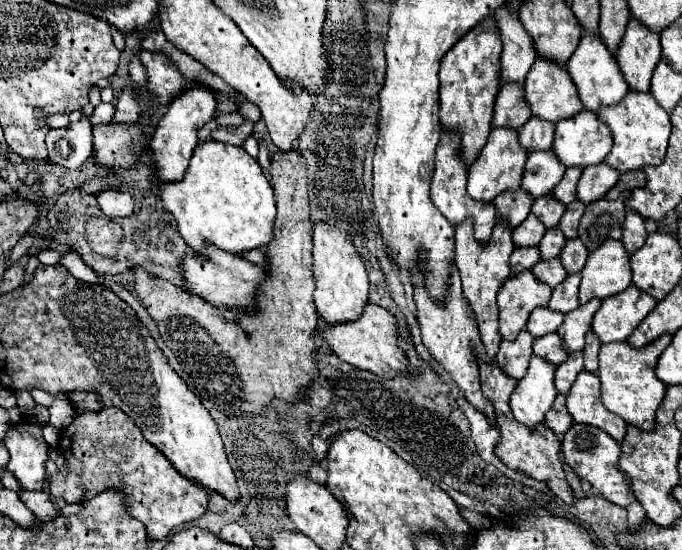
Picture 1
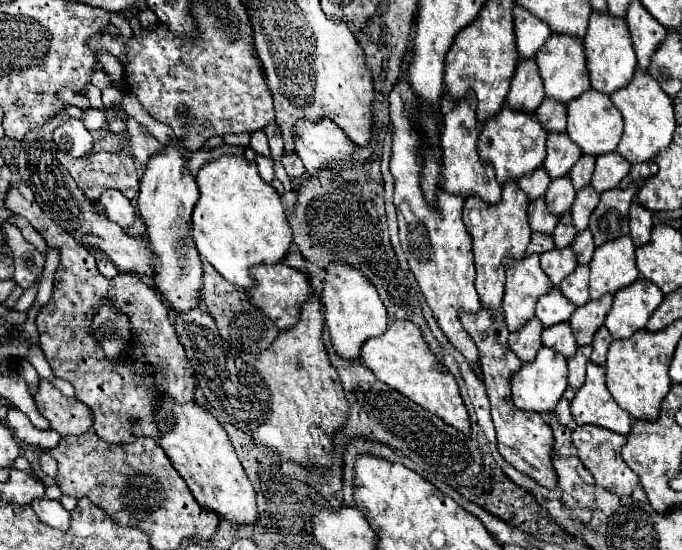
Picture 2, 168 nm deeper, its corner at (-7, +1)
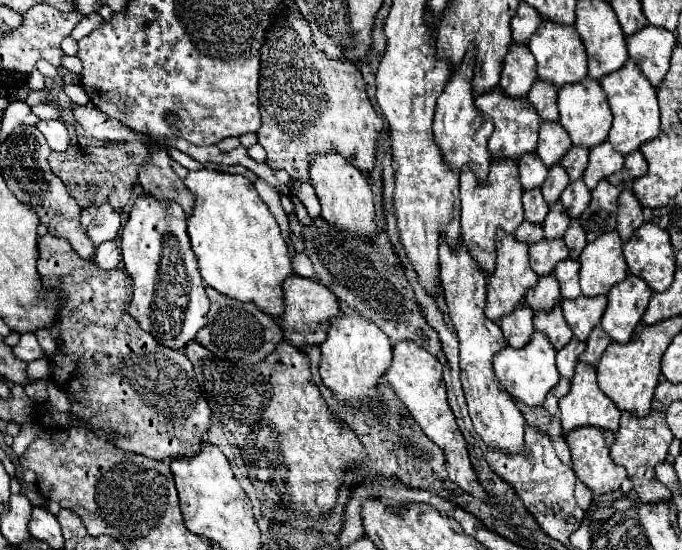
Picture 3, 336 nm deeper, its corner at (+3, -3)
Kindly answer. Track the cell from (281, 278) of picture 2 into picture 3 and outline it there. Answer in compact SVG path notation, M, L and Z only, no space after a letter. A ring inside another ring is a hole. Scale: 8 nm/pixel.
M300 275L284 279L282 291L284 291L284 313L278 317L278 325L282 327L284 339L296 347L320 345L328 329L328 319L340 313L338 299L332 295L332 291L328 291L328 287Z

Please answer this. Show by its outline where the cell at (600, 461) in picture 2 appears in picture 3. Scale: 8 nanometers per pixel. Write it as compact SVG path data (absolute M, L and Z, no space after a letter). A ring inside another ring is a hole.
M596 427L574 429L566 435L566 443L570 447L570 455L572 455L572 463L574 463L574 473L594 495L604 495L604 493L612 493L612 491L620 489L622 481L628 477L626 469L618 467L610 459L610 447L614 441L614 433L608 433L608 431L602 431Z

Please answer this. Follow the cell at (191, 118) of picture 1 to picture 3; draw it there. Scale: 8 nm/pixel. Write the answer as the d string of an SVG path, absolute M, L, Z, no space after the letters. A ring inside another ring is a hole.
M142 193L134 201L128 223L120 233L120 249L126 271L134 283L128 311L132 311L140 327L158 343L182 349L184 343L192 341L198 329L206 325L210 303L204 293L204 281L186 233L186 215L180 203Z

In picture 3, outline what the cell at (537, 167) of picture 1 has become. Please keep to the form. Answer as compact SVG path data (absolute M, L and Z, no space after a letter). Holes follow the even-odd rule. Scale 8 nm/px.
M542 123L536 155L548 169L558 165L570 147L572 143L568 143L568 135L564 135L564 127L560 127L560 123Z

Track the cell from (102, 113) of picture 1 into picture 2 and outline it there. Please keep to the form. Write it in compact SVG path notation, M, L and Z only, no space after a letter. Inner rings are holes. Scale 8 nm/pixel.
M86 109L82 113L82 123L90 129L90 131L96 131L96 129L102 129L106 125L106 111L98 111L98 109Z

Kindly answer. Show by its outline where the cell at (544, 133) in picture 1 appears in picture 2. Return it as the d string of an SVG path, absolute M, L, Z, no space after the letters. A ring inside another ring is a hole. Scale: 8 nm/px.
M544 99L536 115L546 131L566 131L566 107L562 107L562 103L554 103L554 99Z

